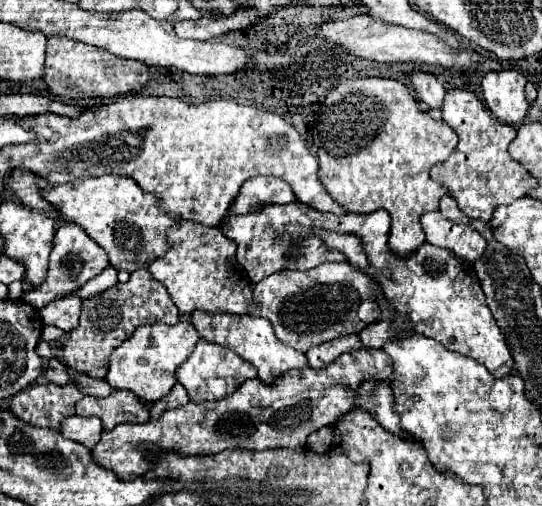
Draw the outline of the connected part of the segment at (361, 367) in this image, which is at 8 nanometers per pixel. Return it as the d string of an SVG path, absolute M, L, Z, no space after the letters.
M354 350L348 354L338 356L332 364L328 364L322 370L314 370L310 366L302 368L302 370L290 370L286 372L284 380L280 376L280 380L272 382L272 384L264 384L262 380L254 378L244 382L232 396L226 396L224 400L218 402L188 402L186 406L180 406L176 410L168 410L164 412L158 420L148 420L146 424L118 424L114 430L104 430L100 442L92 448L92 458L96 464L100 464L106 470L112 470L120 480L134 480L138 476L142 476L152 464L150 458L140 452L140 444L150 442L154 444L158 450L168 452L180 452L180 454L218 454L224 448L232 450L232 448L244 448L244 450L264 450L264 448L294 448L294 450L302 450L306 446L306 438L320 430L322 426L332 426L340 414L350 412L356 406L356 390L364 384L364 382L374 382L374 380L382 380L386 384L394 382L394 366L388 354L384 354L382 350Z

